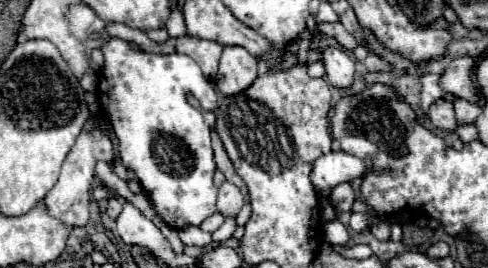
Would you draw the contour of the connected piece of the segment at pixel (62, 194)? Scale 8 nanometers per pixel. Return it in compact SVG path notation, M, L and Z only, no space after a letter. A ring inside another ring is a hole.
M82 131L76 143L72 145L68 157L64 159L56 185L44 197L44 205L54 219L66 223L68 227L84 227L88 223L88 197L90 197L92 181L94 181L94 165L98 159L112 163L114 149L112 149L110 137L104 135L102 131L92 131L92 133Z

